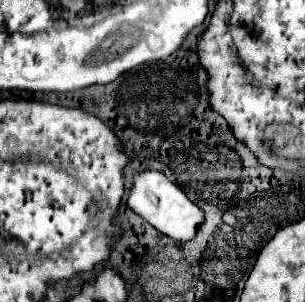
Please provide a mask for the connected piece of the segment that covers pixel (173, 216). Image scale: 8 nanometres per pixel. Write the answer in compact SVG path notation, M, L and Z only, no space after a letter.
M159 171L137 173L135 185L129 195L129 207L139 217L143 217L147 223L151 223L159 233L163 233L175 241L181 241L181 243L195 239L199 225L205 221L205 213L175 183L171 183Z

